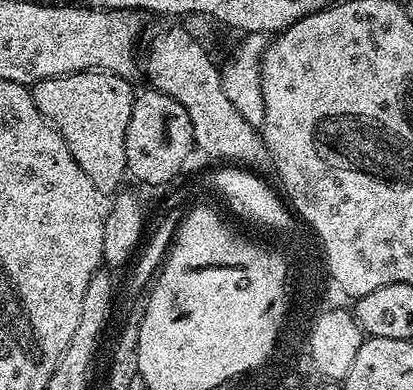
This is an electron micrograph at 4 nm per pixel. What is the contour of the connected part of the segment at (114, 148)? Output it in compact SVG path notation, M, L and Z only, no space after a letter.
M84 70L78 74L64 74L58 78L44 78L34 82L31 93L35 100L35 108L63 136L67 148L71 148L71 156L75 156L75 164L87 172L87 177L99 192L110 196L122 189L121 181L126 181L127 171L127 120L131 120L131 108L135 97L134 83L128 78L120 78L102 70Z

